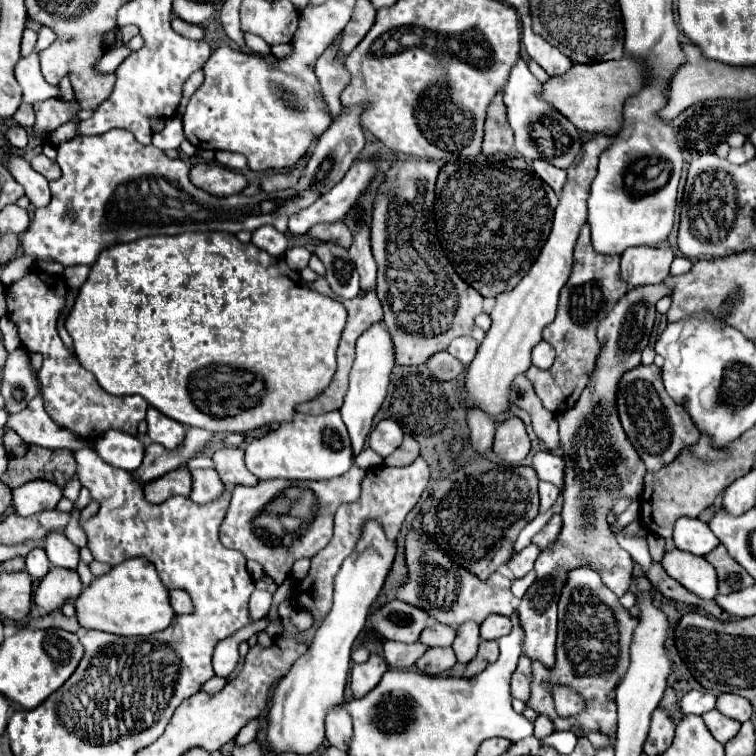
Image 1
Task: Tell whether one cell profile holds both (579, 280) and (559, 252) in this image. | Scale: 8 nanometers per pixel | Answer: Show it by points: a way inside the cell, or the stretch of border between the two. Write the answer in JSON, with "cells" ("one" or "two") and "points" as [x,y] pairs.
{"cells":"two","points":[[542,339],[543,330],[556,318],[560,291],[569,279],[574,262],[574,249],[581,230],[587,223]]}

